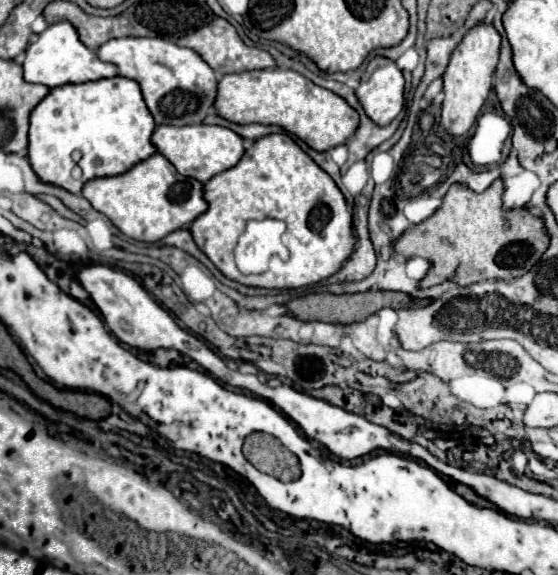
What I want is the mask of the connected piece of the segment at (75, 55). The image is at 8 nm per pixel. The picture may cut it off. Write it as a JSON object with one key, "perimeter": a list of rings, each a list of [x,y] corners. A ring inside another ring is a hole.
{"perimeter":[[[68,21],[54,23],[46,31],[36,35],[30,41],[30,47],[26,49],[26,61],[22,63],[22,67],[24,67],[24,79],[28,83],[42,83],[48,87],[60,87],[66,83],[98,81],[104,77],[118,75],[118,67],[112,63],[100,61],[98,55],[80,41],[76,27]]]}

